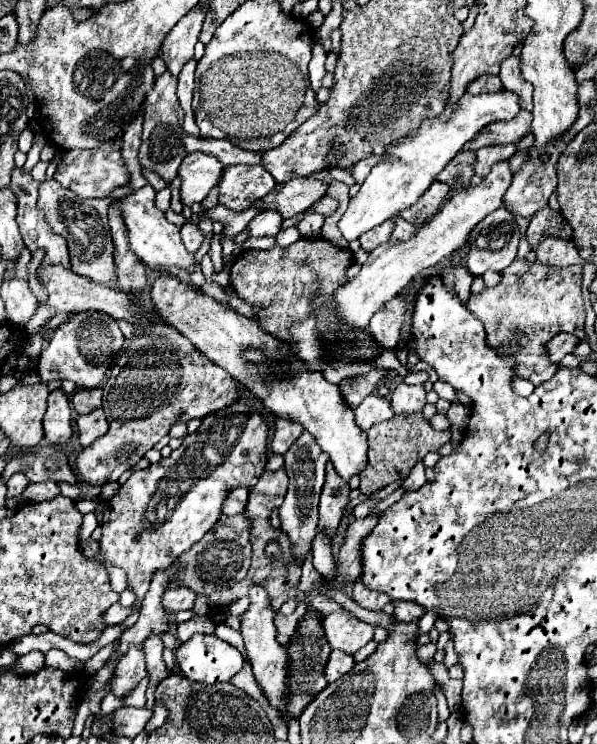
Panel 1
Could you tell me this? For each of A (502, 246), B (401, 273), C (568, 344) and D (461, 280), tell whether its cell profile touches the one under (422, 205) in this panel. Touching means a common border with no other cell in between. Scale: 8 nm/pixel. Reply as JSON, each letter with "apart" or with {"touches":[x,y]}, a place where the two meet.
{"A":"apart","B":{"touches":[436,211]},"C":"apart","D":"apart"}

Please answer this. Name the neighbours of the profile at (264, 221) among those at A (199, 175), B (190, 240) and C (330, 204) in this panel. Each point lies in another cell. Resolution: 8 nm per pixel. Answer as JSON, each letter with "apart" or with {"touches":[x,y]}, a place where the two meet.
{"A":"apart","B":"apart","C":"apart"}

